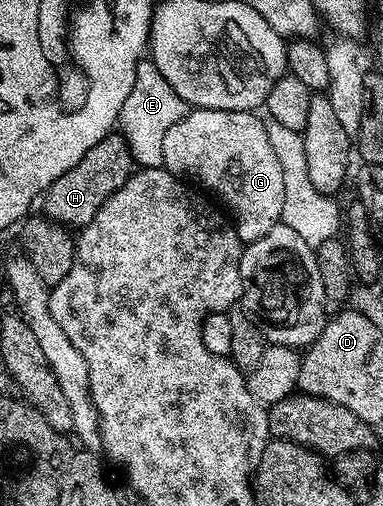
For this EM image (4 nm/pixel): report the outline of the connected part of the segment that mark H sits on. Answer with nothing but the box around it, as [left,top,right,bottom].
[40,132,136,228]

